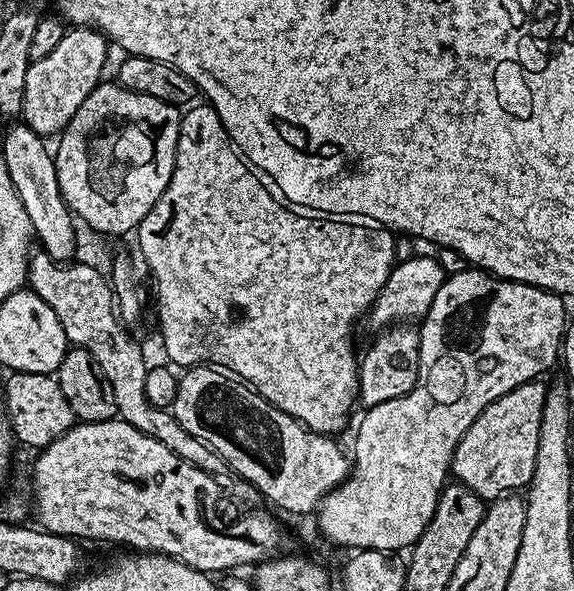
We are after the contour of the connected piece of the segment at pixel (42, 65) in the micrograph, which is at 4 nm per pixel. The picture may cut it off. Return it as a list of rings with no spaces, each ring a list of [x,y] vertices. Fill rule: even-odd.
[[[71,27],[60,43],[45,58],[30,61],[28,82],[24,82],[24,106],[21,119],[36,134],[57,137],[72,122],[72,114],[103,79],[108,41],[97,28]]]

